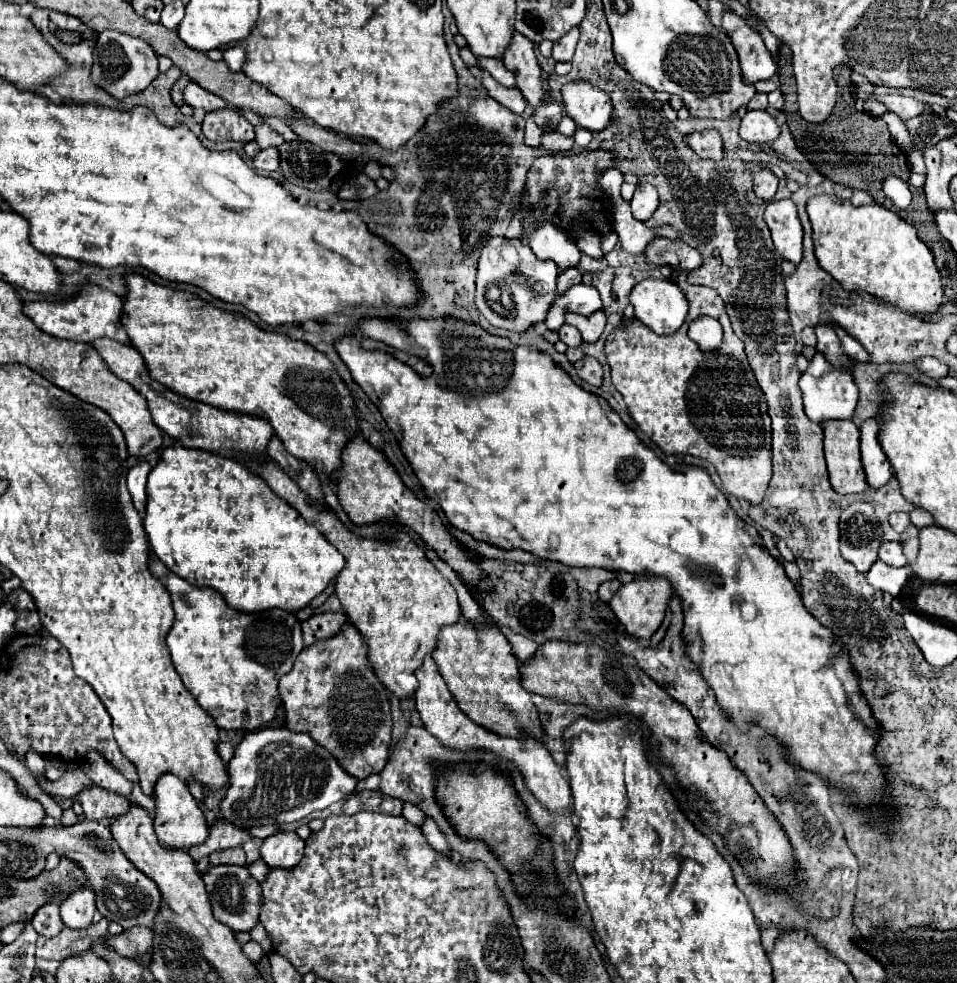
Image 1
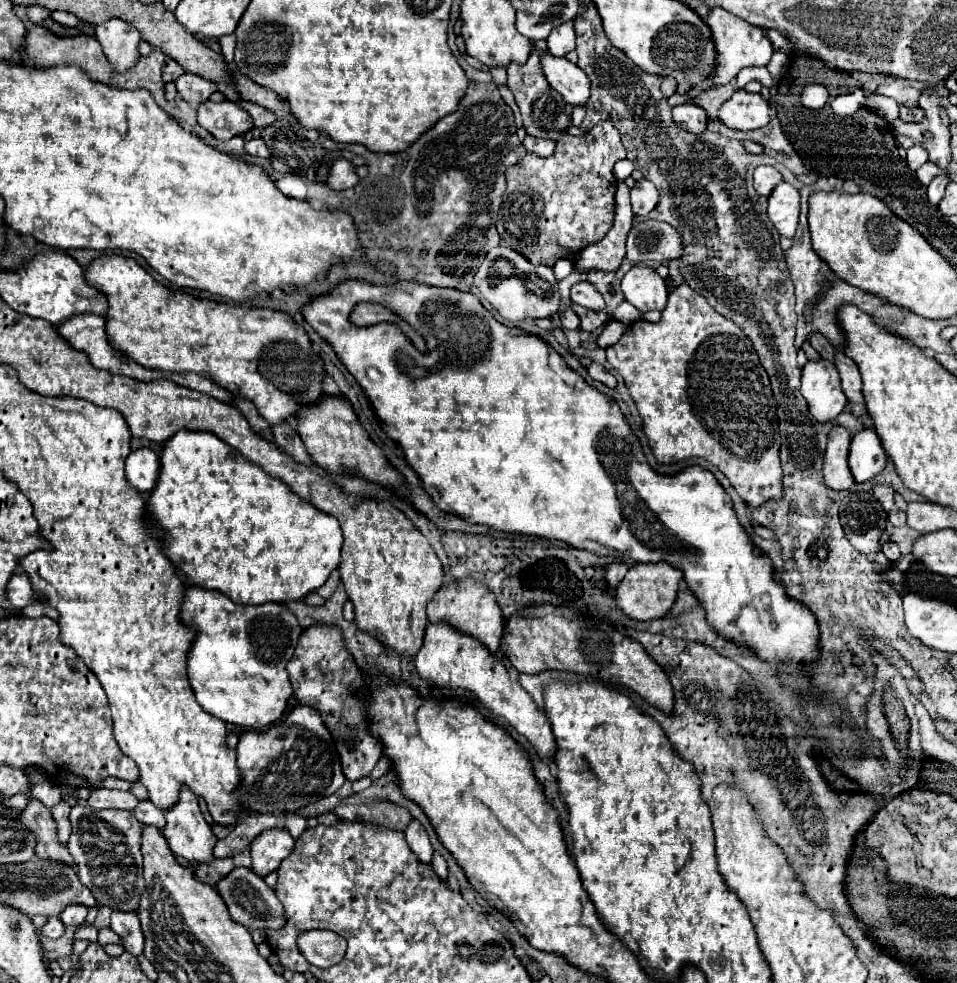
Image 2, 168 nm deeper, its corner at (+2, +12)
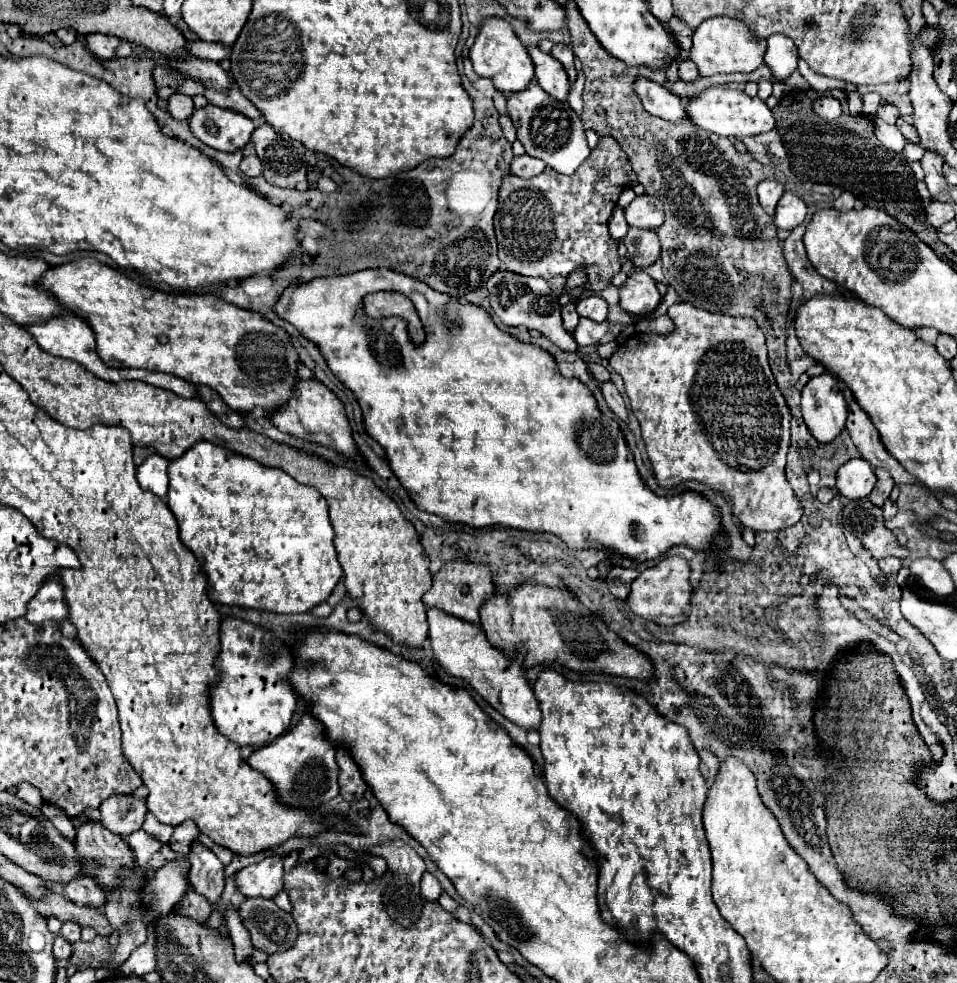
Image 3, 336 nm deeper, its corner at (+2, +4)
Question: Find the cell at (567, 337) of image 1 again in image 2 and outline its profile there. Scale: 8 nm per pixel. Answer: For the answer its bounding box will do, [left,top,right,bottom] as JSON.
[560,309,580,329]

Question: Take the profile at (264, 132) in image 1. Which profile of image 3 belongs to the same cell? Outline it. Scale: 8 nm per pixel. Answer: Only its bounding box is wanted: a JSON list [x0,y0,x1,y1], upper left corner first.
[204,83,262,119]

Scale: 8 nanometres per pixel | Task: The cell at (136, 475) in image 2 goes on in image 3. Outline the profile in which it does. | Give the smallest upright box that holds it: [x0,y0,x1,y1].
[138,455,168,499]

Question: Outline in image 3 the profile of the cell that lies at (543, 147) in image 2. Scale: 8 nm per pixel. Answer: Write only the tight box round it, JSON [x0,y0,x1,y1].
[510,155,546,179]

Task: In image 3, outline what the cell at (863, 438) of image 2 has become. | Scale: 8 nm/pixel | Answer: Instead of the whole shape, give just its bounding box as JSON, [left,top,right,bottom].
[836,459,876,499]

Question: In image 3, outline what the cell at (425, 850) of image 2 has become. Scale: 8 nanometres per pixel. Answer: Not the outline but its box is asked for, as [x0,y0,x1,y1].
[422,873,442,901]

